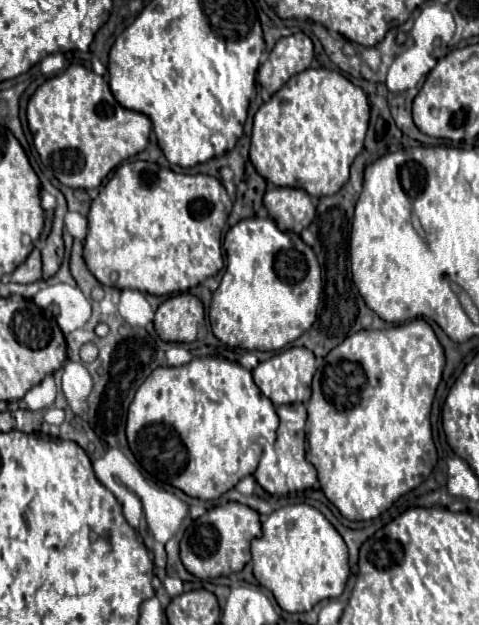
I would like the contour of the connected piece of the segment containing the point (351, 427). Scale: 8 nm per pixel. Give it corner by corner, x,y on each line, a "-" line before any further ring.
423,319
379,331
357,331
323,359
323,367
313,379
313,395
307,403
306,458
319,473
325,497
349,521
379,517
401,495
413,491
431,475
437,453
431,437
429,413
443,365
443,347

